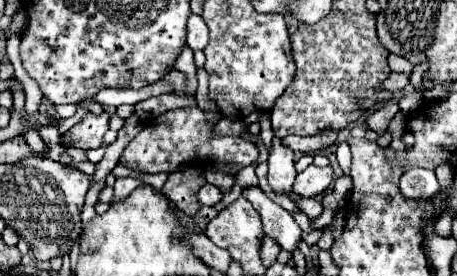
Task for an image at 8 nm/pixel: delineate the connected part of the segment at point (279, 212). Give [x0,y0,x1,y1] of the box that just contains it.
[241,187,303,251]

